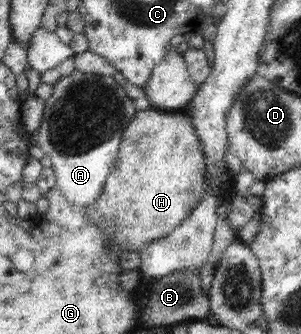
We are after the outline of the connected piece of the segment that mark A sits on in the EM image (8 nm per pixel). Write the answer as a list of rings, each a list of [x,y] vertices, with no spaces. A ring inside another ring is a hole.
[[[76,69],[68,76],[61,77],[54,84],[51,97],[45,102],[43,119],[37,129],[37,145],[45,156],[50,157],[56,173],[55,189],[64,195],[66,201],[83,209],[99,198],[105,181],[120,150],[123,130],[136,114],[133,100],[127,96],[123,86],[110,83],[99,76],[88,76]]]

